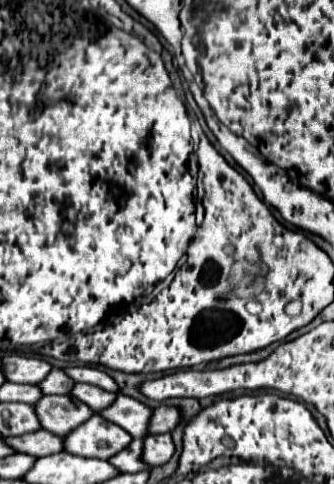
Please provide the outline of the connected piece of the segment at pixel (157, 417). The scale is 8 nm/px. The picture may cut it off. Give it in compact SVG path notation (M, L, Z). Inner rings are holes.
M160 405L154 409L152 415L152 423L150 423L150 433L170 433L182 419L182 411L178 407L168 407L168 405Z

